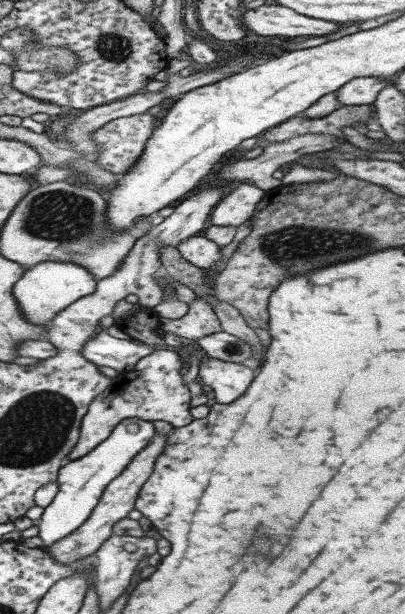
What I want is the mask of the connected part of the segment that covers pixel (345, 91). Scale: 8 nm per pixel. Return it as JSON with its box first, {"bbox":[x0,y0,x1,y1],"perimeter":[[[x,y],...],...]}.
{"bbox":[336,77,385,106],"perimeter":[[[377,77],[352,78],[336,92],[337,100],[343,106],[371,105],[375,96],[385,88],[385,83]]]}

